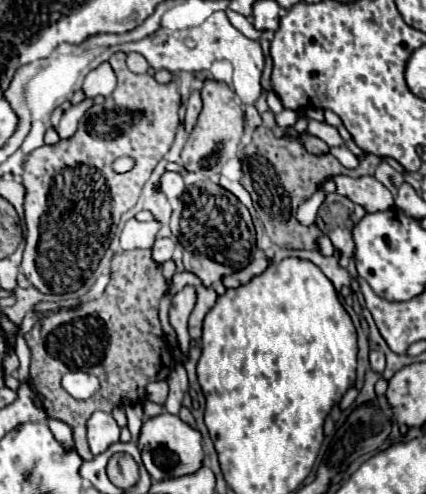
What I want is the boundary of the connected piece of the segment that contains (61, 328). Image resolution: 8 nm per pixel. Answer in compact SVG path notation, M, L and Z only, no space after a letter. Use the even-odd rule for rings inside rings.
M150 249L124 251L112 257L110 283L100 299L44 315L34 323L32 331L24 335L32 353L32 387L44 411L74 429L76 451L84 461L92 459L86 443L86 419L94 411L110 413L116 405L144 403L146 381L166 379L172 369L170 355L166 355L166 363L162 363L162 353L170 353L170 347L158 321L158 303L166 291L168 283L160 265L152 259ZM74 369L94 373L100 379L100 389L86 401L76 401L66 391L60 391L62 375Z

